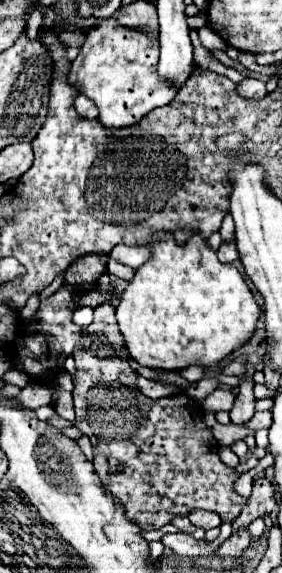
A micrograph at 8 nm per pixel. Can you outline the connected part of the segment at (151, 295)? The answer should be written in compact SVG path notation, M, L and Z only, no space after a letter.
M156 232L154 238L156 240L148 242L148 262L136 268L134 278L120 294L116 308L118 326L124 334L128 354L148 368L182 370L192 364L212 366L226 358L232 350L240 348L252 336L260 308L242 274L234 268L234 264L220 262L200 232L194 232L184 244L178 244L172 232Z

